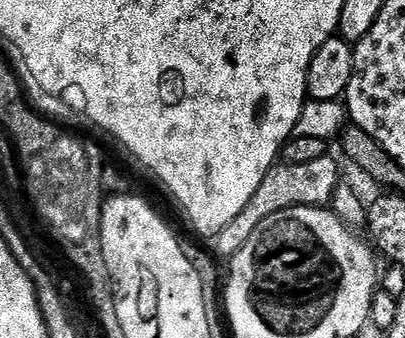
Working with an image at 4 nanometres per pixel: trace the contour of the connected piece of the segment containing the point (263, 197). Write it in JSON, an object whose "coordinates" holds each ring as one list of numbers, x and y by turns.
{"coordinates":[[328,154,316,158,313,162,299,162,298,164,278,162,274,164,270,172,263,178,263,182,259,182,259,190,255,190,255,194,251,194,251,202,247,202,247,206,243,206,243,210,239,210,239,214,235,214,235,218,231,218,231,222,227,222,227,226,223,226,223,230,219,230,217,235,212,237,211,244,213,244,214,250,225,258,231,258,244,246,247,238,251,238,251,234,255,234,259,222,263,222,263,218,271,218,271,214,279,214,279,210,299,206,326,207,333,199,335,186,343,178,343,172,337,169,337,164,332,158,333,156]]}

